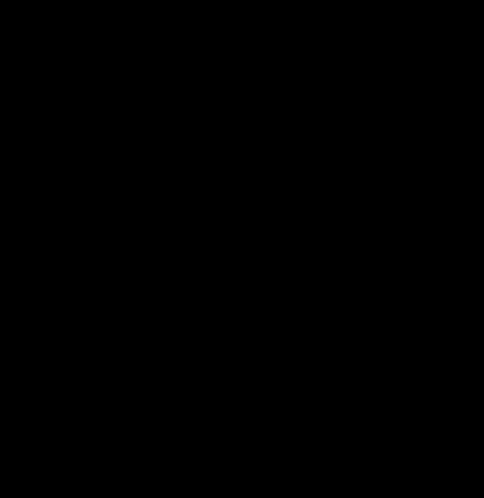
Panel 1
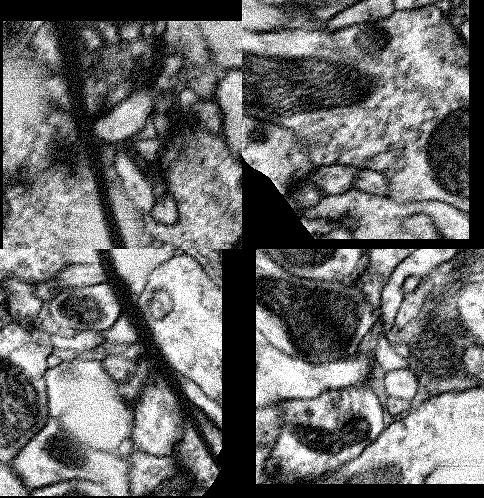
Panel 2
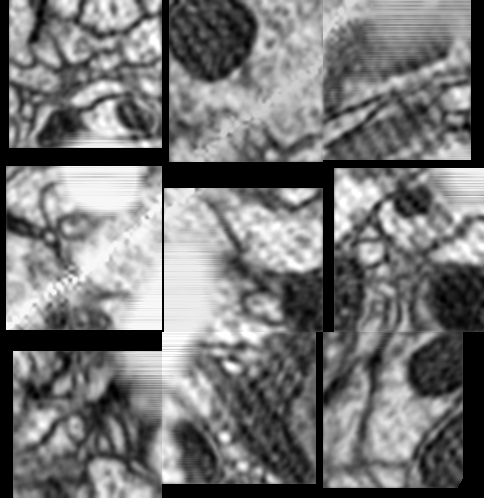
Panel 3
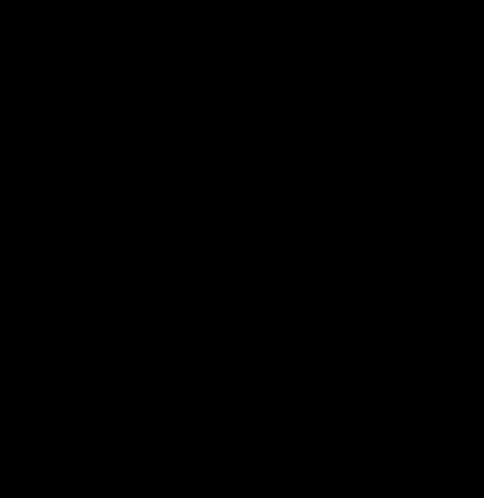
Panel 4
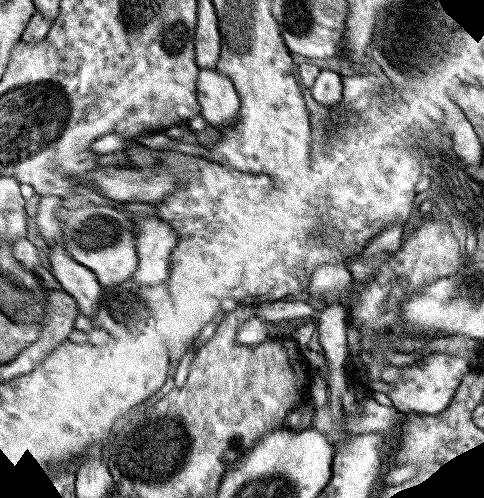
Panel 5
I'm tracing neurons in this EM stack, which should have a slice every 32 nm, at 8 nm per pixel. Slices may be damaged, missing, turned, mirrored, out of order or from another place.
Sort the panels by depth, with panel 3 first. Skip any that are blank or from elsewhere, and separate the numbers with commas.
3, 5, 2

